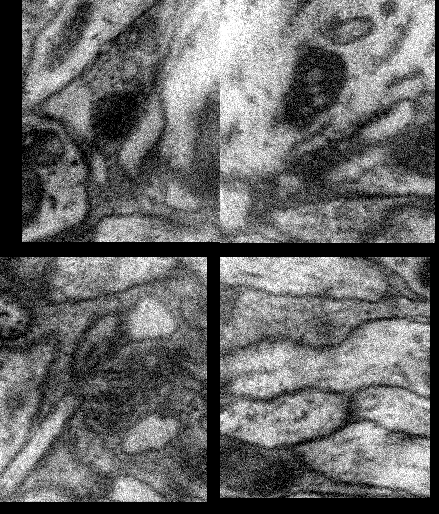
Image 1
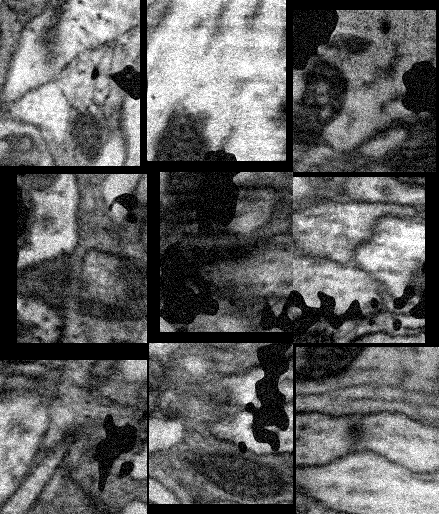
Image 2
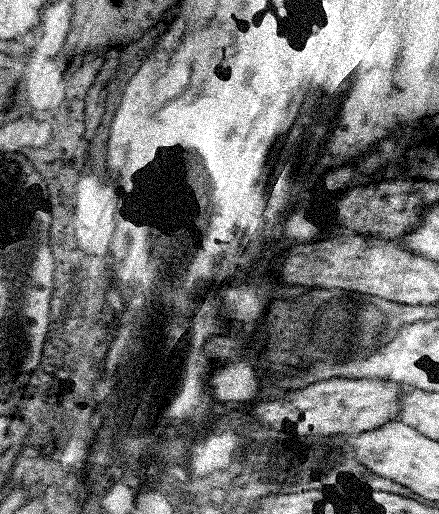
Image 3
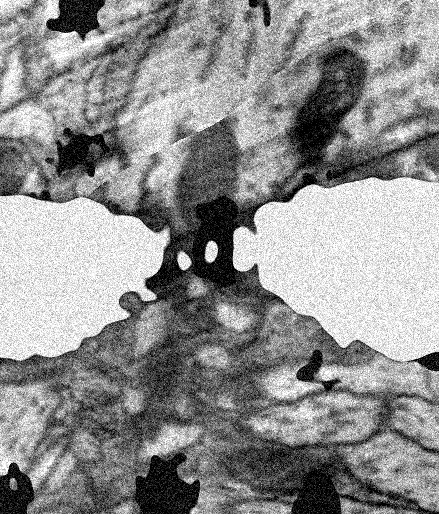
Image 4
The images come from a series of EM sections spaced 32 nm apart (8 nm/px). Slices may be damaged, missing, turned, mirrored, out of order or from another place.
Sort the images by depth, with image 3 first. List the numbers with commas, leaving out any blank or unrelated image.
3, 4, 2, 1

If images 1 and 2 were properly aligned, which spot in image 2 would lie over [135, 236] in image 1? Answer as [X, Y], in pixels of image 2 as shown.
[116, 273]

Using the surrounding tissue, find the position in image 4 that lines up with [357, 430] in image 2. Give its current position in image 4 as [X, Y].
[378, 411]

